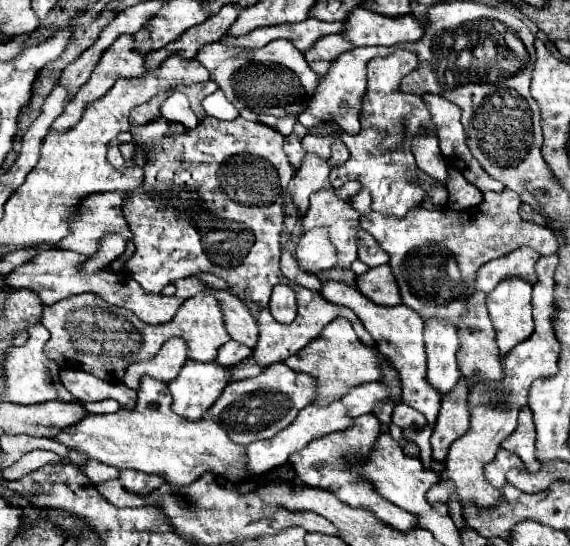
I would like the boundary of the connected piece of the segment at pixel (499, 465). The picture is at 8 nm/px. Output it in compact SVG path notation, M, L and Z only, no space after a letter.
M501 449L499 455L495 455L495 459L487 465L487 479L491 479L491 483L501 489L507 483L505 475L511 469L519 469L519 457L517 455L511 455L505 449Z

